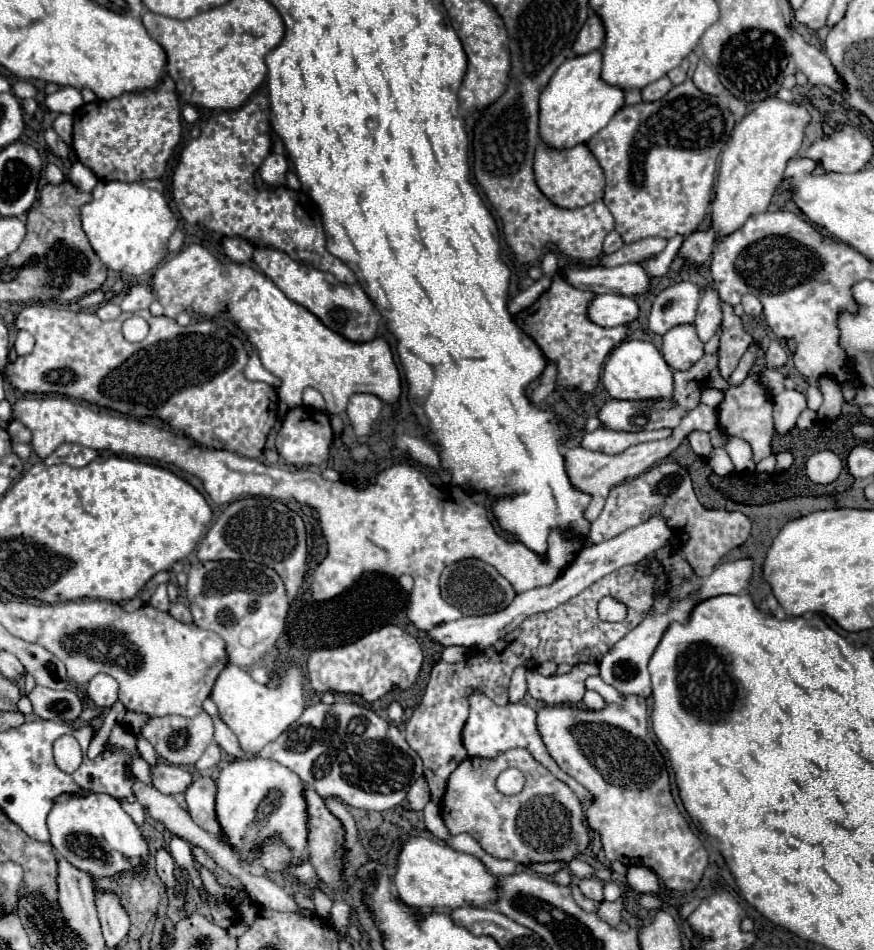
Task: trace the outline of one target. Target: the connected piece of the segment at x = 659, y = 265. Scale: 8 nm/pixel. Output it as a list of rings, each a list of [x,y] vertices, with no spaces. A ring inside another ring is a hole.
[[[684,236],[670,238],[670,240],[668,240],[668,244],[666,244],[666,248],[664,248],[660,254],[650,256],[650,258],[642,260],[642,262],[640,262],[640,266],[646,270],[646,274],[648,274],[648,276],[654,276],[654,278],[656,278],[656,276],[664,276],[664,274],[668,272],[670,262],[672,262],[672,260],[674,260],[674,256],[678,254],[678,248],[680,248],[682,240],[684,240]]]

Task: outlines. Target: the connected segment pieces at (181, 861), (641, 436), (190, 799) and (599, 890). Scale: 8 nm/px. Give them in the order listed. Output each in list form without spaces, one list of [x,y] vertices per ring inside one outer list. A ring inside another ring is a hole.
[[[174,836],[172,842],[170,842],[170,848],[168,848],[168,850],[170,850],[172,858],[176,860],[176,864],[188,870],[188,874],[192,876],[192,882],[194,882],[194,886],[198,888],[200,896],[206,900],[206,892],[204,892],[204,888],[202,888],[202,880],[200,880],[198,870],[196,870],[196,866],[194,866],[194,858],[192,858],[192,852],[190,852],[190,844],[188,844],[184,838]]]
[[[598,428],[594,432],[584,434],[584,438],[582,438],[580,444],[586,450],[604,452],[604,454],[620,454],[620,452],[624,452],[626,448],[630,448],[634,444],[668,438],[670,432],[672,432],[670,428],[652,430],[652,432],[610,432],[606,428]]]
[[[208,776],[196,778],[186,790],[186,804],[188,804],[192,820],[200,828],[216,834],[224,842],[222,830],[218,828],[218,820],[214,816],[214,792],[216,792],[216,784],[212,778]]]
[[[584,878],[578,882],[578,888],[580,892],[590,898],[590,900],[596,900],[596,902],[602,902],[604,900],[604,888],[602,888],[602,882],[596,880],[596,878]]]

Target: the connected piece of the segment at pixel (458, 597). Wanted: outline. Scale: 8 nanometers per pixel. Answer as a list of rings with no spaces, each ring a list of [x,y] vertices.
[[[476,558],[446,566],[442,572],[442,578],[440,578],[440,588],[442,588],[444,600],[448,604],[460,608],[460,612],[468,614],[468,616],[498,612],[498,610],[506,608],[506,604],[510,604],[510,600],[514,600],[514,596],[516,596],[510,582],[506,582],[490,564],[484,564]]]

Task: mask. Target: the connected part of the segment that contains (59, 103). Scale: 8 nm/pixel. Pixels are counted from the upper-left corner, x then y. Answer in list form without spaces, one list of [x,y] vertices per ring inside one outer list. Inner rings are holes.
[[[60,88],[54,94],[46,96],[46,106],[52,112],[66,112],[66,114],[74,114],[80,106],[84,104],[80,90],[76,88]]]

